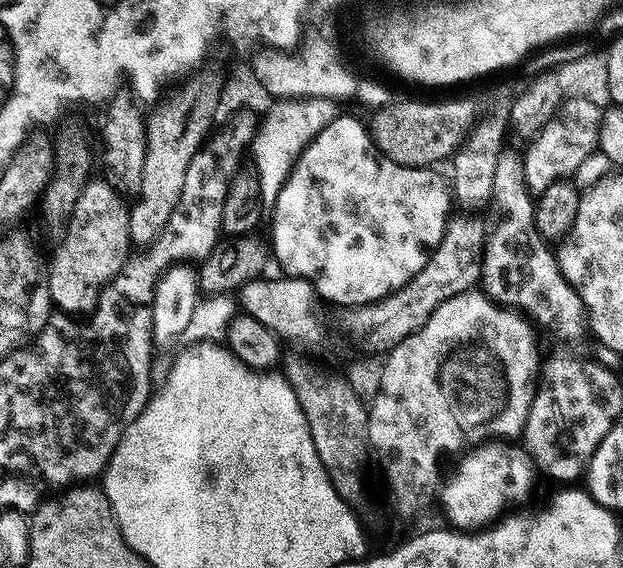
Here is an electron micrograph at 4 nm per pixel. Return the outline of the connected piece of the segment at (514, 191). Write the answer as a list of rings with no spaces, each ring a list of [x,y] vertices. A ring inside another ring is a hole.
[[[504,147],[498,156],[493,174],[493,204],[503,218],[499,226],[489,233],[487,248],[483,252],[482,292],[492,301],[504,307],[522,311],[536,326],[546,328],[548,334],[559,339],[584,336],[579,325],[579,306],[582,305],[577,291],[565,279],[559,266],[558,256],[539,233],[535,225],[533,194],[527,187],[525,163],[520,150]]]

